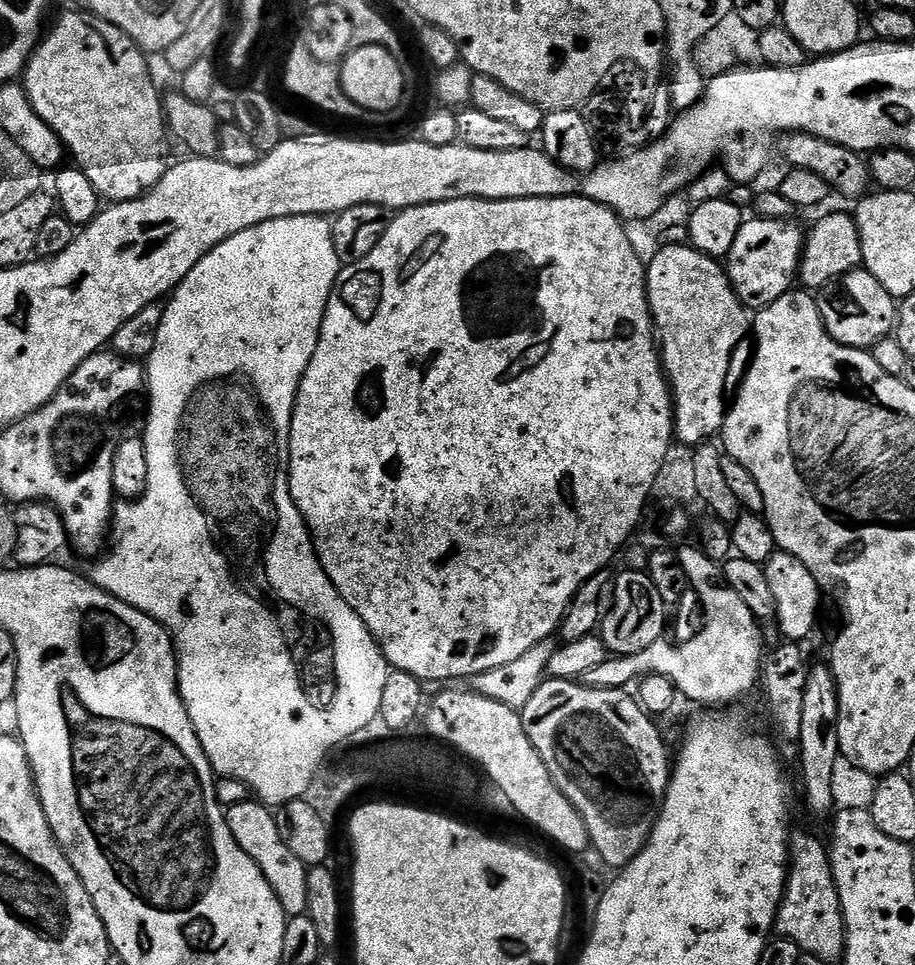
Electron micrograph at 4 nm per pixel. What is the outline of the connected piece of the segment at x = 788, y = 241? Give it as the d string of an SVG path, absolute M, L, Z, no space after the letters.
M748 218L738 230L738 238L734 238L734 246L730 246L726 257L726 271L736 297L743 302L745 308L749 310L765 308L770 306L770 302L778 302L782 294L793 291L806 239L805 229L800 229L796 222L792 218L787 220Z

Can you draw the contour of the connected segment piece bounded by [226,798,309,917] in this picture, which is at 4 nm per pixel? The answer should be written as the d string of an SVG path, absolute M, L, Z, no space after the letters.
M253 798L246 802L238 802L238 806L227 809L228 825L230 834L234 834L234 842L254 858L258 870L270 882L270 890L278 894L278 902L282 902L282 910L285 916L303 916L307 913L306 906L306 878L308 877L309 865L304 864L282 842L282 834L278 830L276 812L269 805Z

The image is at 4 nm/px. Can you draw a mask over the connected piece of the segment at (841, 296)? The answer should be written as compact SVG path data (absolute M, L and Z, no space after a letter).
M863 270L848 272L834 283L819 289L816 304L820 307L822 322L826 330L839 344L851 348L871 350L885 336L893 335L898 311L897 297L892 296L874 278L874 274Z

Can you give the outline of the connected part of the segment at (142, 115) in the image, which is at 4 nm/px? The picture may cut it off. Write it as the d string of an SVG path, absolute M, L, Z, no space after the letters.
M87 10L79 11L80 12L64 12L53 24L51 21L46 35L43 37L42 42L37 44L36 48L33 50L32 56L28 60L28 67L25 68L22 73L24 92L30 98L32 109L56 131L58 138L64 143L65 149L70 153L71 159L72 156L76 159L73 160L75 167L84 172L86 178L90 178L94 190L100 197L108 202L136 200L139 196L151 190L154 185L163 178L164 171L170 166L170 159L168 160L169 137L166 135L166 121L164 119L162 96L161 93L156 93L156 84L152 81L151 74L148 73L148 64L144 61L146 56L141 48L122 30L118 30L118 26L114 26L110 22L106 22L102 18L92 15L92 13Z

